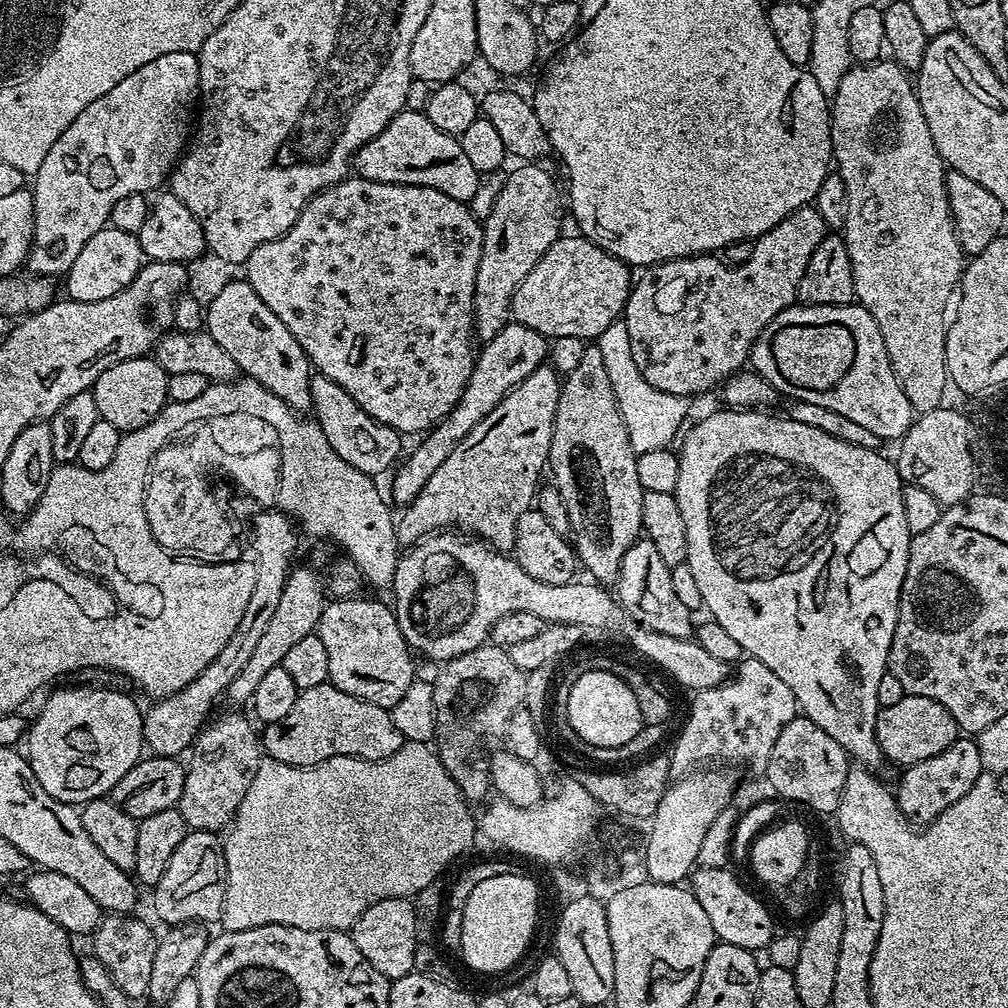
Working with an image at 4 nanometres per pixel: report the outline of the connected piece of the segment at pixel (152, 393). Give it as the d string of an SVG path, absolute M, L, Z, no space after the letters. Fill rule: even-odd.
M151 355L132 356L128 360L123 360L106 370L102 370L102 374L90 389L94 394L94 402L98 402L100 419L110 422L110 426L114 426L122 434L138 430L138 426L146 426L146 422L158 418L158 414L163 410L164 405L169 403L168 378L168 373L162 370L160 363Z

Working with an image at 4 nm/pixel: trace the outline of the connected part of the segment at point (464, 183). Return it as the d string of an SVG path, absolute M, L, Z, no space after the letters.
M423 111L399 112L377 136L356 151L350 164L355 175L362 180L430 186L430 190L442 190L442 194L450 194L450 198L465 202L472 201L481 178L481 173L476 172L474 165L467 160L459 139L442 134Z

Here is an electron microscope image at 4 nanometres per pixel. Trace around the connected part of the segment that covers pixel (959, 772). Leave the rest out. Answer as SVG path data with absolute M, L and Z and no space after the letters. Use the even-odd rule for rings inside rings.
M958 738L942 754L934 754L934 758L922 758L922 762L914 762L903 769L900 781L894 784L896 805L909 822L931 822L942 814L958 798L970 794L970 786L978 782L984 772L982 757L979 754L977 741L972 738Z

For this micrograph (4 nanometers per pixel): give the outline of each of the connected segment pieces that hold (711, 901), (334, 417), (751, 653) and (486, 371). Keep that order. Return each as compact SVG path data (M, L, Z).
M697 867L691 873L691 892L702 902L702 910L706 910L706 918L710 918L710 926L714 926L717 941L742 946L749 950L767 949L772 941L772 916L768 908L752 892L747 892L740 885L738 877L728 868Z
M319 374L313 375L310 394L311 415L319 424L322 434L326 434L326 442L334 446L334 454L338 454L342 462L350 462L350 466L354 466L354 470L362 470L362 474L380 478L384 471L387 473L401 459L401 433L370 418L370 414L366 414L366 410L362 410L362 406L358 406L358 402L354 402L354 398L350 398L350 394L338 386L338 382Z
M723 410L724 412L712 412L705 420L700 420L692 429L687 429L686 435L683 437L684 445L678 448L680 457L680 465L678 466L678 486L674 493L678 502L678 510L682 510L682 522L686 526L686 546L688 547L688 565L690 566L690 574L694 574L694 579L698 581L698 590L702 594L702 602L707 614L718 626L730 634L734 641L738 642L744 654L751 659L762 662L766 666L770 666L770 670L774 670L774 674L778 674L778 678L782 678L782 682L786 682L786 686L790 686L790 690L794 690L794 698L796 699L796 707L803 715L807 716L810 722L814 722L818 726L822 726L822 730L826 730L826 734L830 734L830 738L834 738L834 742L838 742L838 746L842 746L844 751L857 765L863 766L869 770L876 770L880 763L885 763L885 756L878 746L878 738L876 737L876 715L879 714L881 707L878 702L878 681L882 679L882 674L888 671L888 655L890 654L890 642L894 638L894 626L898 622L898 606L900 605L900 591L902 590L902 582L906 578L906 566L908 565L908 555L910 554L910 542L913 535L906 526L906 510L902 507L902 490L904 489L904 481L900 478L900 471L891 459L887 460L881 453L874 448L863 448L862 446L850 446L850 442L842 442L838 438L834 438L830 434L826 434L822 430L818 430L814 426L806 426L802 422L794 422L788 419L787 415L771 416L773 413L768 410Z
M510 322L505 328L498 330L498 334L494 334L494 338L481 348L484 349L479 349L466 390L462 392L462 398L456 404L455 410L436 427L428 429L421 439L425 440L409 456L407 453L391 473L393 476L390 500L393 505L407 506L414 502L414 498L422 494L422 486L430 482L434 470L438 470L438 466L442 466L442 462L450 458L454 446L458 446L458 442L462 442L462 438L466 438L466 434L470 434L470 430L474 430L474 426L478 426L478 422L482 422L482 418L486 418L486 414L490 414L490 410L494 410L494 406L498 406L498 402L506 398L511 388L517 388L522 381L530 378L530 374L537 372L550 356L550 344L546 337L538 334L538 330L530 330L530 326L515 322Z

